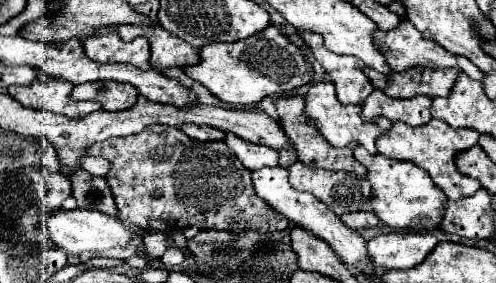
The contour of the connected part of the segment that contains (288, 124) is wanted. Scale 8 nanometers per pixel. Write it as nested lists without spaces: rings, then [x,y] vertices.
[[[292,95],[292,97],[280,97],[276,101],[276,109],[278,109],[278,115],[280,115],[280,125],[284,129],[284,133],[292,139],[292,145],[296,149],[296,155],[298,155],[298,161],[302,161],[304,165],[308,165],[310,169],[326,169],[326,171],[348,171],[348,173],[354,173],[362,179],[366,179],[366,167],[354,159],[354,149],[356,145],[348,145],[344,149],[336,149],[336,147],[330,147],[330,143],[320,135],[318,127],[314,125],[312,119],[308,119],[304,115],[304,97],[300,95]]]

